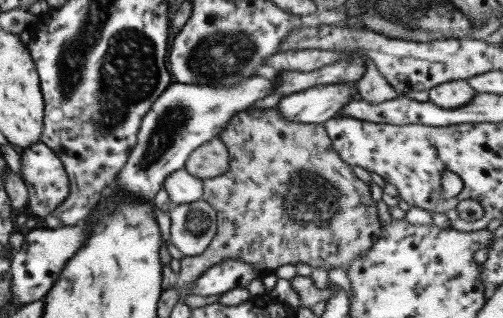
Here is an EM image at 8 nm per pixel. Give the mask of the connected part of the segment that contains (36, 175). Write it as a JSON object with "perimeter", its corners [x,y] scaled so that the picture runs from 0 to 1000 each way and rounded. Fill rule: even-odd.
{"perimeter":[[[68,447],[68,456],[44,469],[38,481],[40,500],[40,563],[54,597],[54,673],[72,682],[82,701],[91,673],[99,670],[115,642],[127,632],[137,604],[135,560],[125,535],[121,506],[107,487],[91,456]]]}

